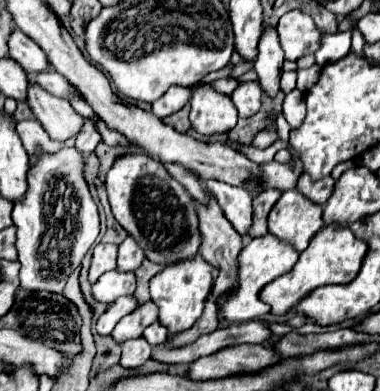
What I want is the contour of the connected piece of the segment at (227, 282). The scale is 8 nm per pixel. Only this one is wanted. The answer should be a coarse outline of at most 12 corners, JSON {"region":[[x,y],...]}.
{"region":[[216,200],[198,208],[200,254],[220,272],[212,286],[218,302],[234,290],[242,236]]}

